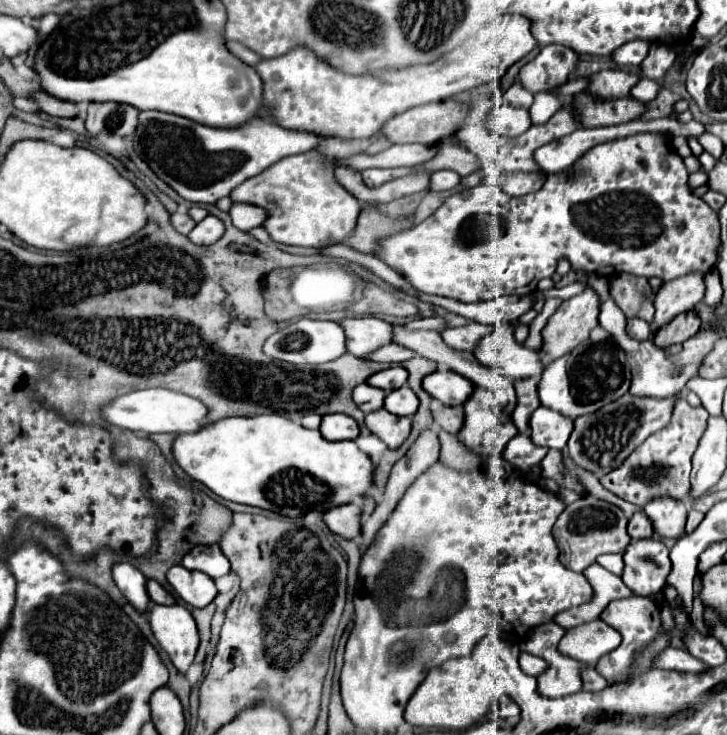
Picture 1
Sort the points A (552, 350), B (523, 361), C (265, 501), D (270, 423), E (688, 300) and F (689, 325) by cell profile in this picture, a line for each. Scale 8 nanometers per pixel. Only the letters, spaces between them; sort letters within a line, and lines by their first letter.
A
B
C D
E
F

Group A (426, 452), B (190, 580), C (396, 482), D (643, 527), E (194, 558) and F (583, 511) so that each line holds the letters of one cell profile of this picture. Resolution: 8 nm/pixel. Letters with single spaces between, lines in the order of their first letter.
A C
B
D
E
F

